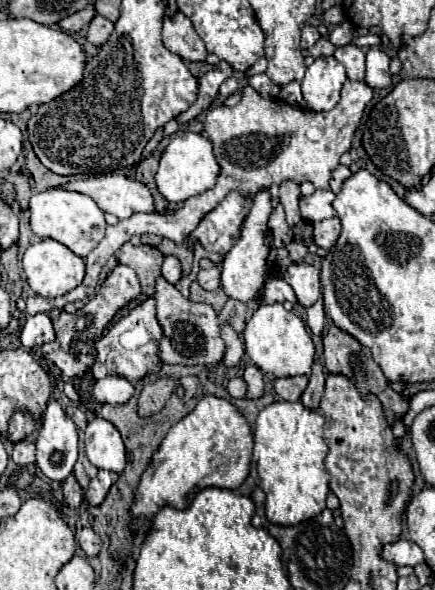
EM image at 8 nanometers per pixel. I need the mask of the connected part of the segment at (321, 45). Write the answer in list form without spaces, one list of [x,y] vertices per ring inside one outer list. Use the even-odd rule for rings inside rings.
[[[320,38],[316,46],[308,48],[308,52],[314,56],[314,58],[320,58],[320,56],[332,56],[336,50],[336,46],[328,40],[328,38]]]

